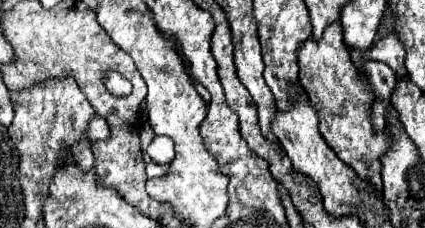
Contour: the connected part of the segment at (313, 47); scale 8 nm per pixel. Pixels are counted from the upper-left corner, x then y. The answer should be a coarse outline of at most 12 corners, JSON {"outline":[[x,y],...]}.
{"outline":[[342,26],[298,48],[298,80],[340,160],[382,188],[388,130]]}

